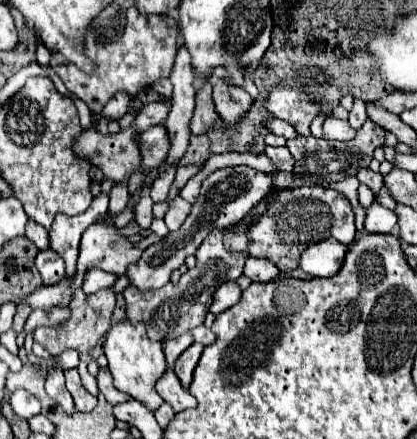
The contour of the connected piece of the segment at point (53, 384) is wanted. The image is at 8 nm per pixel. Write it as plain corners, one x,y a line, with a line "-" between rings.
53,358
53,370
47,372
47,382
45,382
45,390
47,394
59,402
63,406
65,412
73,412
75,406
73,406
73,398
69,394
69,390
65,388
65,376
63,376
63,368
59,366
59,360

